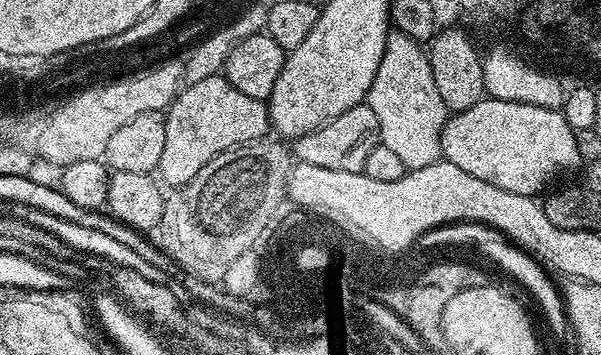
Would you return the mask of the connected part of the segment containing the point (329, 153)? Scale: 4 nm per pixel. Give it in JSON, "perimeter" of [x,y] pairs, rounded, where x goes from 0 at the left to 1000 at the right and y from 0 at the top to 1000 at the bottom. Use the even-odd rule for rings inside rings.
{"perimeter":[[[602,285],[589,304],[569,315],[569,327],[556,327],[556,338],[536,349],[527,366],[491,389],[483,431],[491,454],[522,462],[527,473],[556,473],[556,485],[596,490],[604,482],[616,428],[632,403],[629,327],[622,327],[622,304],[616,304],[611,285]]]}

